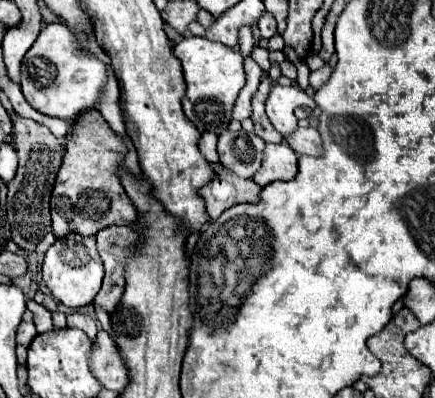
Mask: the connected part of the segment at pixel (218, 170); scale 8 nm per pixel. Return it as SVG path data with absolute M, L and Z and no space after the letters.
M221 163L211 165L215 179L199 189L199 195L205 201L207 217L215 221L225 209L237 203L257 203L261 187L253 179L237 177L233 171L225 169Z

